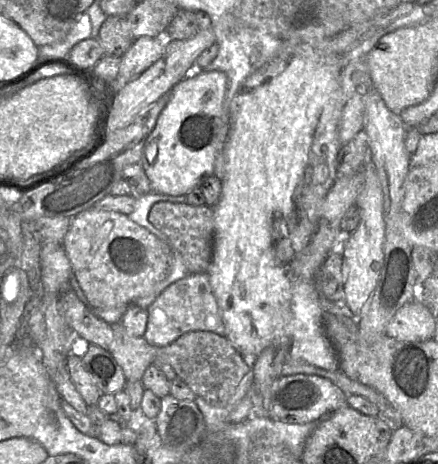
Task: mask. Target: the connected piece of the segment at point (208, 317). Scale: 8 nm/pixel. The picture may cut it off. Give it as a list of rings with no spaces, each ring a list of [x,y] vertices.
[[[207,273],[189,274],[170,284],[146,310],[147,326],[141,337],[152,346],[167,346],[191,331],[208,331],[224,335],[224,323]]]

